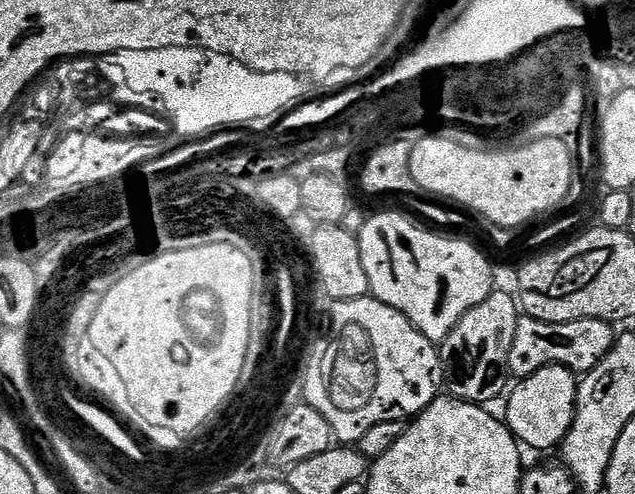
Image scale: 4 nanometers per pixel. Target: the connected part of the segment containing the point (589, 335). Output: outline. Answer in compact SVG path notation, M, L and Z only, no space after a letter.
M527 316L518 320L514 345L510 348L509 375L513 379L529 378L547 366L564 366L583 376L593 370L607 356L614 341L613 323L602 320L574 320L573 322L543 322Z

